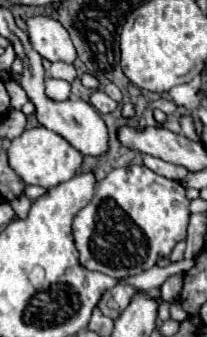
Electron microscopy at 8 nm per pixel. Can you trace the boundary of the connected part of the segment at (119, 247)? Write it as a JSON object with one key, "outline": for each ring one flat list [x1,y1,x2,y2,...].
{"outline":[[128,165,112,169,96,187,92,201,78,211,72,223,80,265,128,279,156,265,160,257,168,257,174,245,186,239,190,219,190,201,180,181,156,175,144,165]]}

